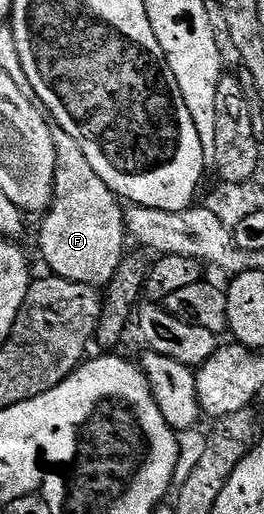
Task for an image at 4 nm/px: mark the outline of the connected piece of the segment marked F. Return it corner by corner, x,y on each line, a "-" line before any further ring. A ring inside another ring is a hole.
64,135
55,136
57,166
53,202
41,221
41,257
49,264
48,272
54,277
104,287
119,271
119,263
127,256
127,230
123,205
116,193
95,175
95,167
87,163
87,155

